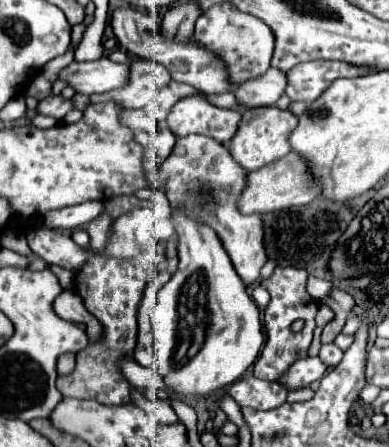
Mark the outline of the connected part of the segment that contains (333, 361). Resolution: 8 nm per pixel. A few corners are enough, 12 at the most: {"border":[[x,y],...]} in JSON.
{"border":[[333,342],[323,344],[319,358],[329,368],[341,362],[343,350]]}

